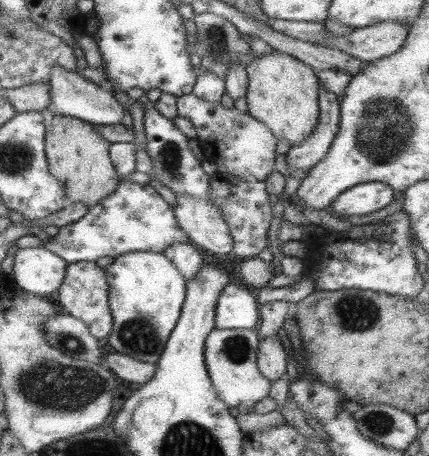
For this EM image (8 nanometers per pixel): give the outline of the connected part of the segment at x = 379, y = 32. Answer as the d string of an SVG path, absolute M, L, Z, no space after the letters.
M386 21L369 27L354 28L350 34L342 37L335 37L325 31L325 43L327 43L328 47L346 52L355 59L362 60L366 63L381 59L382 57L389 57L397 49L400 49L400 46L404 44L407 32L407 25L395 23L394 21Z

